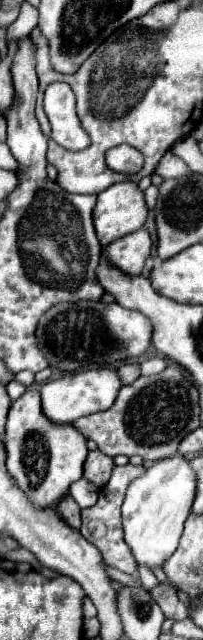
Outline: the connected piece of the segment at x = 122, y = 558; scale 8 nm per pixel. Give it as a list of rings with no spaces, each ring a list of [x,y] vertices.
[[[134,464],[116,466],[114,472],[112,472],[110,482],[104,488],[100,488],[98,502],[94,506],[82,510],[82,528],[80,528],[80,534],[88,542],[92,542],[94,546],[100,548],[100,552],[104,556],[104,562],[108,566],[112,566],[116,570],[122,570],[126,574],[134,574],[134,562],[132,562],[132,552],[128,550],[128,544],[122,538],[122,514],[120,514],[120,508],[122,508],[122,502],[124,502],[124,494],[126,494],[128,484],[132,480],[140,478],[144,472],[146,472],[144,466],[134,466]]]

